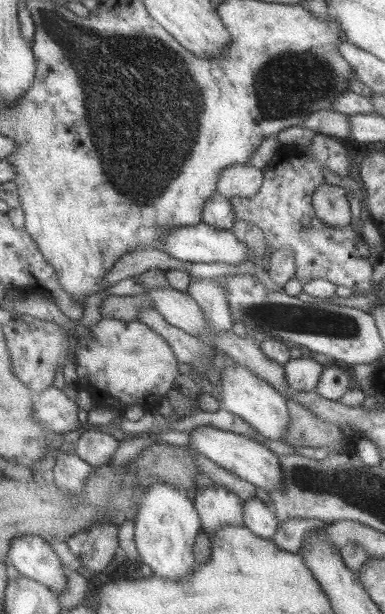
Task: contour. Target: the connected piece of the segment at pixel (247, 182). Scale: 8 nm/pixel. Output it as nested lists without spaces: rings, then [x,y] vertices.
[[[234,164],[224,168],[220,176],[218,192],[227,199],[232,197],[252,197],[261,186],[263,175],[260,169],[251,165]]]

